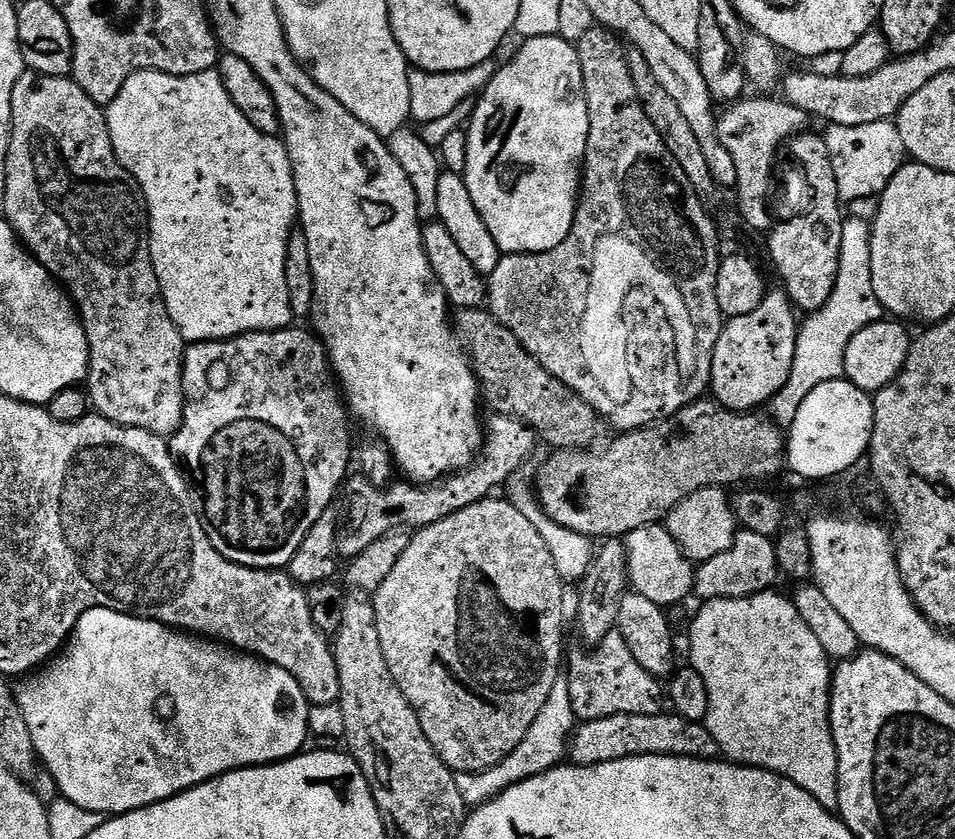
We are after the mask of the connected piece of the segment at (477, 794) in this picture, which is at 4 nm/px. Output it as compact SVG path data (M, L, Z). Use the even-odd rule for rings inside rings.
M564 678L556 680L550 690L550 698L546 698L546 706L542 706L542 714L538 714L538 718L534 718L534 726L526 730L526 738L518 742L518 746L514 746L514 750L506 754L506 758L502 758L498 766L490 766L481 772L461 772L457 775L458 790L462 790L465 805L485 804L510 786L557 767L569 755L570 741L577 724L574 706L570 702L568 681Z

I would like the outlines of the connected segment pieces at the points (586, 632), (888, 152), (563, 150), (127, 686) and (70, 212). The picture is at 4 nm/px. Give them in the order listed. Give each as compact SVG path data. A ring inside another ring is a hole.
M608 538L599 545L592 557L592 564L584 579L579 581L580 597L576 600L576 622L580 626L581 636L595 646L606 638L619 625L622 602L630 588L628 578L628 549L620 538Z
M883 120L869 125L848 127L831 125L827 131L824 137L830 150L835 178L838 179L841 203L851 204L858 198L881 195L893 180L894 174L905 163L905 144L893 121Z
M559 34L524 40L521 45L521 48L516 52L516 57L505 68L504 66L497 67L493 79L479 93L476 109L466 128L469 146L466 150L466 166L462 173L466 186L470 190L470 198L474 198L474 206L478 210L478 214L482 214L490 234L494 234L494 242L504 254L549 252L554 250L554 246L558 246L570 234L572 223L575 220L577 200L581 194L584 155L588 149L588 135L590 134L590 114L584 93L584 71L580 65L577 45L571 40L562 39Z
M116 606L87 608L78 618L64 647L52 657L50 663L33 671L27 678L21 679L20 688L18 684L15 689L16 701L26 718L26 726L30 726L39 763L47 772L54 774L63 799L101 814L137 812L139 808L149 808L152 804L177 796L187 788L196 788L199 784L205 784L207 780L213 780L215 776L233 772L235 768L254 768L274 764L288 759L289 756L297 755L305 747L304 739L309 739L310 736L308 730L310 705L308 699L304 697L302 686L289 672L223 642L201 638L199 635L161 624L158 620L137 616L128 610L119 612L120 610Z
M25 70L18 78L12 95L12 133L8 143L6 158L6 190L2 194L4 212L16 235L26 245L36 261L55 276L66 289L78 315L84 325L84 333L88 339L88 378L86 391L90 404L99 415L122 424L126 428L144 428L155 436L171 438L181 431L184 424L186 397L184 394L184 354L186 342L174 326L174 318L166 310L166 302L162 298L162 290L158 282L158 274L154 274L154 262L150 258L150 237L148 235L148 204L144 201L144 191L132 175L122 166L122 162L114 154L112 139L108 133L108 118L105 109L95 104L78 86L76 81L67 76L44 76L41 72Z

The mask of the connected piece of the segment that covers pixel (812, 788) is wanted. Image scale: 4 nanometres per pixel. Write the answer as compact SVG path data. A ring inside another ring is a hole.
M776 590L756 592L746 598L724 598L722 600L705 600L699 605L700 613L692 620L692 629L688 632L688 652L692 655L690 667L702 674L702 680L706 682L706 688L710 694L710 710L706 726L719 746L721 753L729 761L742 764L750 768L765 768L767 772L776 772L785 780L794 782L806 794L813 796L824 808L829 810L839 809L838 802L838 754L832 737L832 723L828 717L830 703L830 689L832 687L833 669L830 667L830 658L822 650L822 642L814 638L814 630L802 622L795 603L784 596L779 596Z

